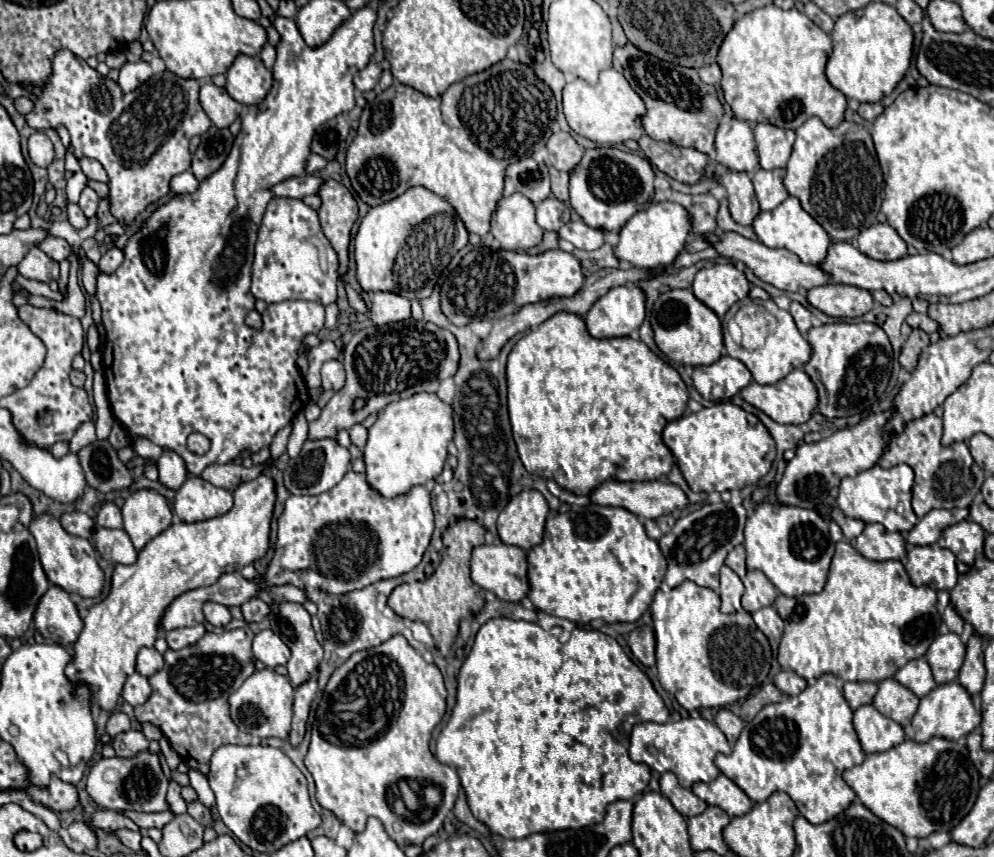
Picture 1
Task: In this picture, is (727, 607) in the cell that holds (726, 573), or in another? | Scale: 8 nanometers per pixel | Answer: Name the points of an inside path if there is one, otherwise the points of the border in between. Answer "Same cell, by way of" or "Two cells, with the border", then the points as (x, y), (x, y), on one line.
Same cell, by way of (724, 590)

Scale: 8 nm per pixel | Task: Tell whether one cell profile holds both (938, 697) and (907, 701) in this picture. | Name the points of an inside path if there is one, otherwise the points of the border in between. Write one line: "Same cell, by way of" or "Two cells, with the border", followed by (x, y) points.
Two cells, with the border (910, 727), (912, 717), (914, 717), (916, 711), (918, 710), (920, 698)

